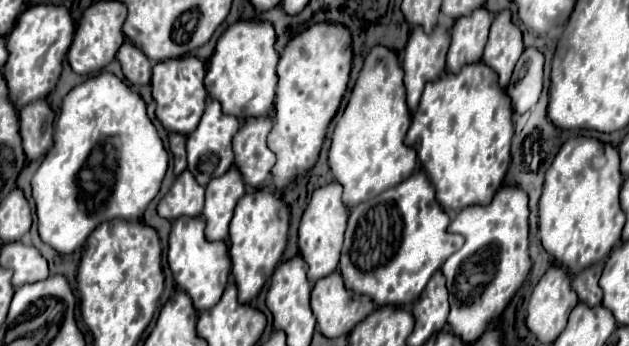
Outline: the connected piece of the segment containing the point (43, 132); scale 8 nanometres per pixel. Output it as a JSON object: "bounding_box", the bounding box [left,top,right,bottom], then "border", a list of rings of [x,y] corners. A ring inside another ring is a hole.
{"bounding_box":[19,99,53,161],"border":[[[45,99],[29,103],[19,113],[23,149],[29,161],[39,159],[53,145],[53,111]]]}

